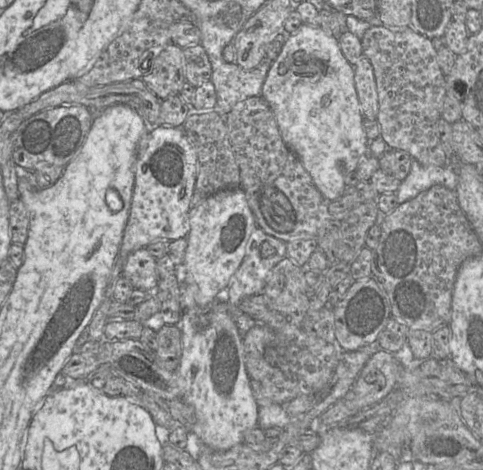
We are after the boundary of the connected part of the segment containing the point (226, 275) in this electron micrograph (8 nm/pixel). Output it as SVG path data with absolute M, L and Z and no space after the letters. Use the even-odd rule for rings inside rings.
M241 187L225 189L208 196L189 212L189 233L181 269L184 285L193 288L197 306L208 307L222 298L229 281L245 256L246 244L257 227Z

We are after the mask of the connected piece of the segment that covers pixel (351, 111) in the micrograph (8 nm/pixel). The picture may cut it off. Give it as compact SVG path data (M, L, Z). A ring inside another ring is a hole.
M301 24L300 27L295 32L291 33L286 38L279 55L274 61L272 61L262 86L261 96L269 105L270 109L272 110L275 116L283 141L300 160L303 167L310 175L318 191L327 201L339 199L342 196L343 191L346 187L344 183L345 176L356 169L361 157L368 152L369 140L367 139L363 128L364 117L361 112L357 92L355 89L354 66L352 66L344 57L339 46L338 37L329 34L328 32L323 30L320 26L309 26L307 24Z

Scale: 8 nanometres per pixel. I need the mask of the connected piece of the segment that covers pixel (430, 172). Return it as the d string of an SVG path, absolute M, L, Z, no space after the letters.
M412 158L409 173L394 194L399 205L434 185L442 185L455 192L457 183L458 175L449 163L446 166L422 165Z

